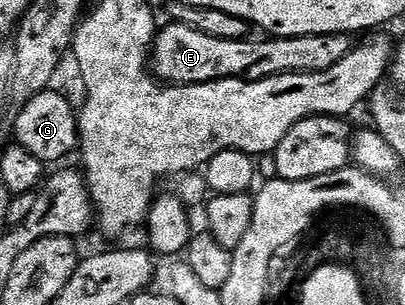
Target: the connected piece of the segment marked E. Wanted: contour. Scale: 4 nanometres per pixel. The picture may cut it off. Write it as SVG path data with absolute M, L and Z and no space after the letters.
M170 22L167 25L167 28L157 29L148 68L159 81L170 86L211 84L231 78L272 78L289 72L323 72L336 66L336 62L350 53L352 47L351 37L345 32L262 38L266 40L229 40L200 34L200 30L187 24Z

